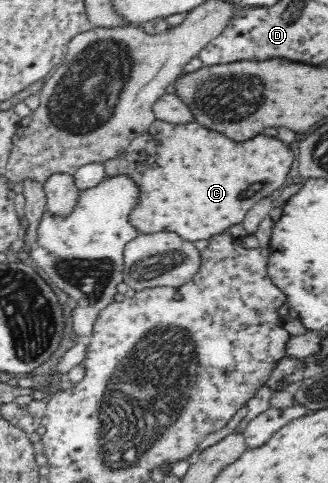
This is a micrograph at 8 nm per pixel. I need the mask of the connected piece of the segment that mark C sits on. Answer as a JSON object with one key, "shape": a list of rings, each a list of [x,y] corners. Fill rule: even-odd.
{"shape":[[[156,119],[145,133],[131,140],[121,155],[107,160],[103,167],[107,176],[129,174],[137,181],[141,201],[131,217],[137,229],[145,233],[175,231],[187,241],[199,241],[241,223],[257,201],[281,189],[293,159],[293,151],[277,137],[257,135],[251,141],[237,143],[199,123],[172,124]],[[255,183],[261,183],[261,189],[245,197],[245,191]]]}

